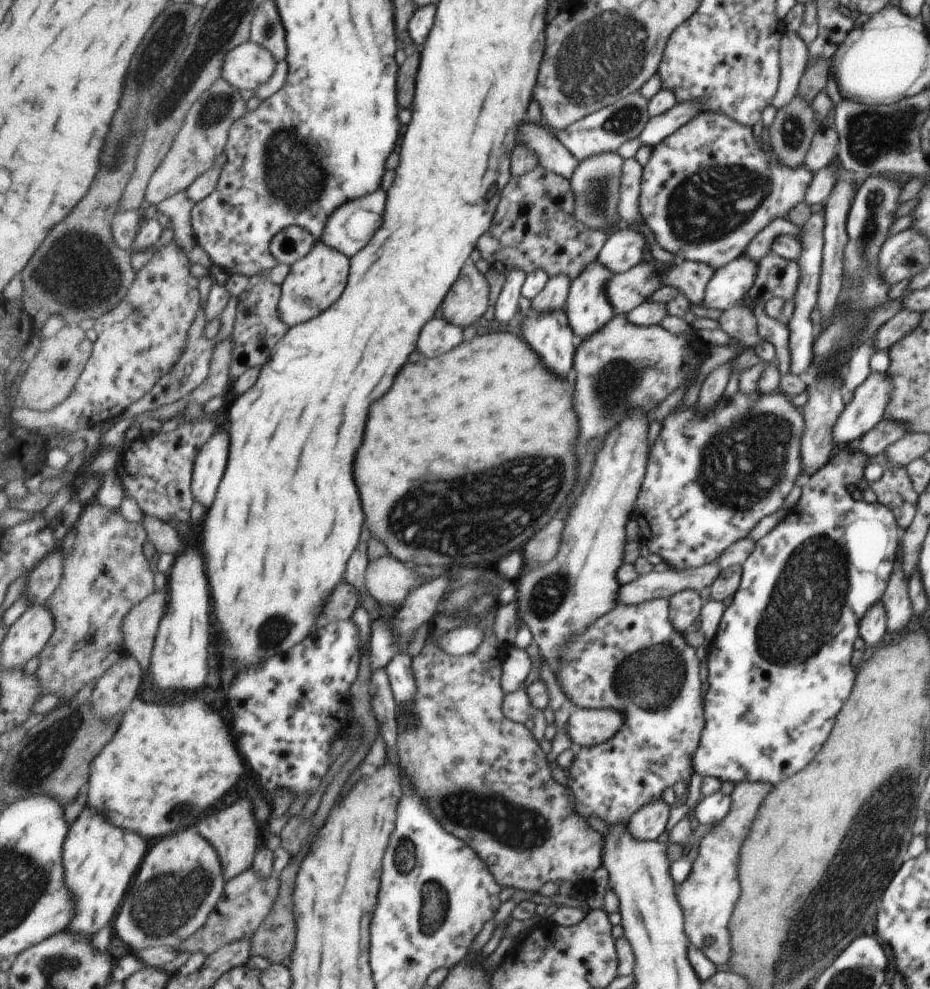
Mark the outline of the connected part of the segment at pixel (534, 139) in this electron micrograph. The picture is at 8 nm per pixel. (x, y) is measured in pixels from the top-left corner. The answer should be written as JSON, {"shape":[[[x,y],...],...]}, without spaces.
{"shape":[[[539,122],[523,126],[527,146],[537,154],[540,165],[545,170],[556,172],[565,178],[573,178],[577,166],[581,164],[578,158],[557,138],[558,134],[547,123]]]}

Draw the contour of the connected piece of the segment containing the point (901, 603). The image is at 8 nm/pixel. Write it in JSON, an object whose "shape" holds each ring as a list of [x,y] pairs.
{"shape":[[[897,556],[889,585],[880,599],[887,612],[887,630],[891,632],[899,632],[909,622],[909,616],[912,616],[911,602],[907,598],[907,582],[901,572],[901,560]]]}

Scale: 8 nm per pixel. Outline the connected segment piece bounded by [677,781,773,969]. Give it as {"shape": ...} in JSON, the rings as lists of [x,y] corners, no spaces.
{"shape":[[[747,781],[734,785],[729,794],[731,806],[728,813],[701,836],[697,844],[697,857],[692,862],[689,874],[678,884],[678,901],[682,907],[686,933],[691,934],[691,944],[699,946],[699,950],[720,969],[726,968],[732,956],[727,922],[735,900],[739,898],[739,848],[743,846],[749,826],[755,822],[755,816],[759,814],[763,800],[767,798],[767,792],[770,794],[771,788],[771,783]]]}

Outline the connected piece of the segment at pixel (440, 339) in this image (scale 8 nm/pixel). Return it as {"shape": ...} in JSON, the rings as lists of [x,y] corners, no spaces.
{"shape":[[[435,318],[423,328],[423,334],[419,336],[419,352],[423,352],[429,358],[435,358],[443,352],[451,352],[462,342],[463,329],[461,327],[443,318]]]}

